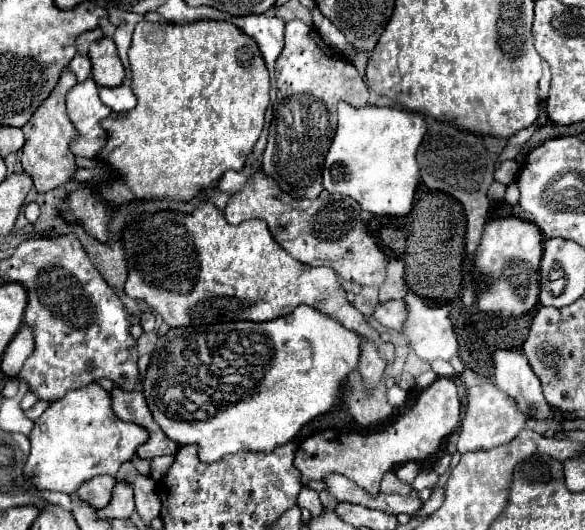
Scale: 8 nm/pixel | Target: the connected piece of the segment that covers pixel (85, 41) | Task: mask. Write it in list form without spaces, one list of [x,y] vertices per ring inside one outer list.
[[[95,28],[95,30],[89,30],[89,32],[83,32],[79,38],[77,38],[77,52],[79,54],[87,54],[87,50],[89,50],[89,46],[91,46],[91,42],[95,42],[95,40],[99,40],[103,34],[101,34],[101,30],[99,28]]]

